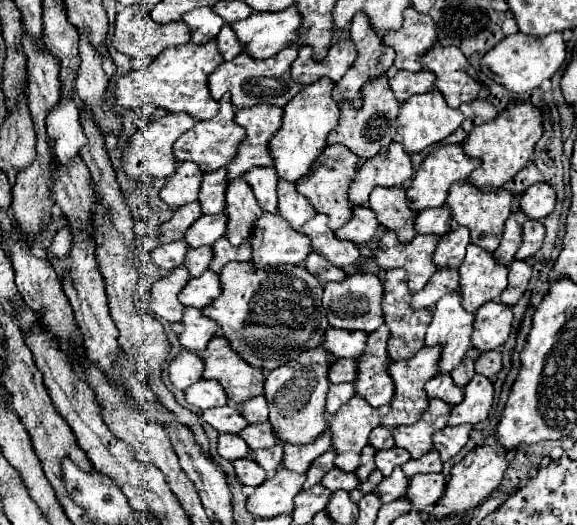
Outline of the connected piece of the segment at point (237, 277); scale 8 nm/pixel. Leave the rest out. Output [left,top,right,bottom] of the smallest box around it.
[180,262,328,372]

